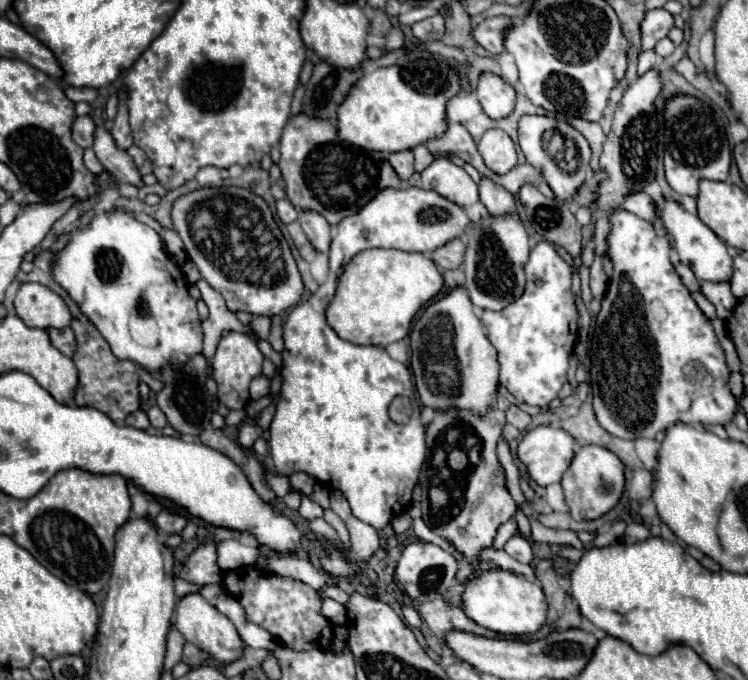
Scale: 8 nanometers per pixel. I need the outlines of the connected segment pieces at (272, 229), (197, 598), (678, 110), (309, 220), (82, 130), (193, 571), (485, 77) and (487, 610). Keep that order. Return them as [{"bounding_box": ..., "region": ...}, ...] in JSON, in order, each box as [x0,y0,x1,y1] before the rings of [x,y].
[{"bounding_box":[172,186,304,318],"region":[[[232,186],[200,188],[174,202],[172,222],[188,258],[198,266],[202,278],[224,296],[228,310],[272,318],[300,302],[304,294],[300,272],[260,196]]]},{"bounding_box":[176,594,244,664],"region":[[[188,594],[182,600],[178,600],[178,604],[176,604],[176,628],[186,638],[186,642],[194,644],[196,648],[202,648],[220,664],[230,664],[230,662],[242,658],[244,642],[242,642],[236,626],[224,614],[220,614],[214,606],[210,606],[208,600],[202,598],[200,594]]]},{"bounding_box":[664,96,730,198],"region":[[[674,96],[664,110],[666,120],[666,148],[664,148],[664,168],[668,184],[678,192],[696,198],[700,180],[720,180],[724,182],[730,172],[730,146],[726,140],[724,124],[714,114],[710,106],[694,96]]]},{"bounding_box":[298,212,332,254],"region":[[[298,212],[298,222],[300,222],[304,234],[308,236],[310,244],[318,252],[328,254],[330,242],[332,242],[332,228],[330,228],[330,224],[326,224],[326,220],[322,220],[322,216],[318,216],[316,212]]]},{"bounding_box":[72,116,96,148],"region":[[[80,116],[76,118],[74,122],[74,128],[72,128],[72,136],[74,136],[74,142],[82,148],[90,148],[94,144],[94,130],[96,130],[96,124],[90,116]]]},{"bounding_box":[178,542,222,586],"region":[[[206,542],[202,546],[198,546],[190,558],[186,560],[182,572],[178,574],[182,580],[186,582],[194,582],[198,586],[206,586],[206,584],[218,584],[222,578],[220,568],[216,566],[216,544]]]},{"bounding_box":[476,74,516,120],"region":[[[482,74],[476,92],[478,92],[478,100],[480,100],[484,112],[492,120],[500,120],[500,118],[510,116],[516,106],[514,88],[494,74]]]},{"bounding_box":[462,570,548,636],"region":[[[484,570],[478,578],[466,584],[466,592],[462,596],[462,610],[480,626],[498,632],[502,636],[522,636],[534,634],[546,624],[548,602],[544,598],[542,588],[526,578],[518,578],[506,570]]]}]

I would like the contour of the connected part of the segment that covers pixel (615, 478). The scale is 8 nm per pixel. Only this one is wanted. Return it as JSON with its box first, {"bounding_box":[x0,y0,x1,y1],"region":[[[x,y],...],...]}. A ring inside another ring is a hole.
{"bounding_box":[562,446,624,520],"region":[[[582,446],[570,468],[562,478],[562,488],[566,494],[566,502],[570,506],[570,514],[574,520],[596,520],[610,512],[624,492],[624,464],[622,460],[602,446]],[[588,506],[588,508],[582,508]]]}

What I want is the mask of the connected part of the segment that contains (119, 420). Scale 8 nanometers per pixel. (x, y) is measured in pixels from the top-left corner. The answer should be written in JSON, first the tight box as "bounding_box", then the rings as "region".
{"bounding_box":[70,318,142,424],"region":[[[74,318],[70,328],[76,334],[76,342],[78,342],[78,350],[74,354],[74,366],[80,372],[80,380],[78,380],[78,390],[76,390],[76,398],[74,402],[78,406],[92,406],[100,412],[104,412],[106,416],[110,416],[116,424],[124,424],[124,418],[130,412],[136,412],[142,408],[142,400],[138,394],[138,376],[136,376],[136,364],[130,360],[118,360],[108,342],[102,338],[102,334],[84,318]]]}

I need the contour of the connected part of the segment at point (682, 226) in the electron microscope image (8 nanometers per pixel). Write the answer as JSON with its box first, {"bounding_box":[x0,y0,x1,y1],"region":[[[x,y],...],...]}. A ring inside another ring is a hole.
{"bounding_box":[658,200,732,282],"region":[[[666,200],[664,204],[658,204],[658,216],[666,232],[674,236],[674,248],[680,254],[680,262],[688,264],[692,272],[698,276],[698,280],[708,282],[730,282],[732,278],[732,256],[726,252],[726,244],[694,214],[686,212],[678,202]]]}

